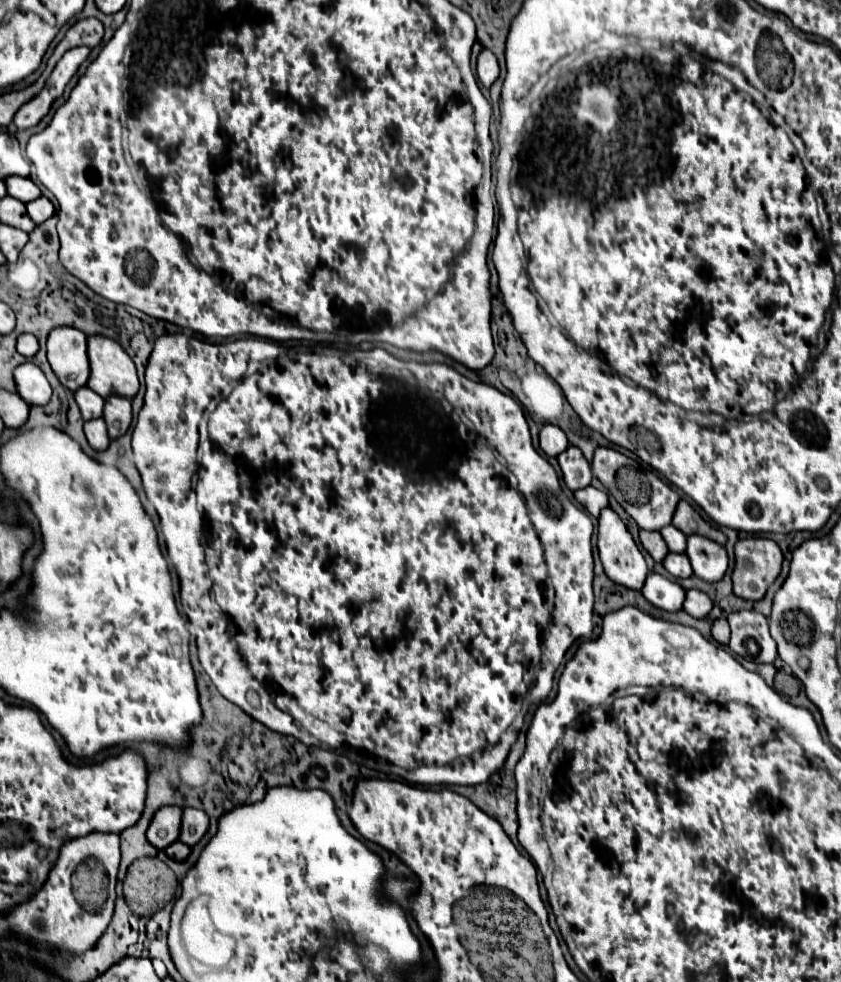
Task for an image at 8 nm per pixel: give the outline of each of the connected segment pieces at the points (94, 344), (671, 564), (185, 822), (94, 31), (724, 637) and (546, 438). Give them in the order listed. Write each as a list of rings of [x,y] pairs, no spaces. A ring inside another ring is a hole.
[[[88,337],[90,379],[88,387],[100,397],[120,395],[132,399],[138,393],[140,381],[132,359],[126,355],[120,343],[108,337]]]
[[[668,553],[666,559],[662,561],[662,565],[672,577],[678,577],[678,579],[692,577],[692,565],[684,553],[682,555],[680,553]]]
[[[184,809],[184,817],[182,817],[182,831],[180,831],[180,841],[194,847],[204,833],[208,831],[210,819],[202,809]]]
[[[80,19],[76,25],[72,25],[66,33],[66,37],[56,47],[54,55],[60,55],[72,47],[96,47],[102,41],[104,27],[98,19]]]
[[[716,619],[712,623],[712,637],[722,645],[726,645],[730,641],[730,627],[728,627],[726,619]]]
[[[544,425],[540,431],[540,447],[548,457],[556,457],[568,449],[566,433],[556,425]]]

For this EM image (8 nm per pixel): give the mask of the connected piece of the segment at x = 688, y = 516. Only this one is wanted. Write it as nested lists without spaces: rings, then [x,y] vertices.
[[[684,499],[678,503],[678,509],[676,509],[674,519],[672,519],[672,525],[678,527],[684,535],[698,533],[698,535],[702,535],[702,537],[708,537],[708,539],[720,543],[720,545],[726,543],[726,535],[724,535],[720,529],[716,529],[716,527],[712,527],[710,523],[706,523],[706,521],[696,513],[696,509],[694,509],[688,501],[684,501]]]

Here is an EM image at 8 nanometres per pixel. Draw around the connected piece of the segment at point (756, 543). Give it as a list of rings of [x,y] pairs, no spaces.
[[[746,537],[736,543],[734,553],[734,595],[748,601],[762,599],[782,569],[782,551],[778,543],[772,539]]]

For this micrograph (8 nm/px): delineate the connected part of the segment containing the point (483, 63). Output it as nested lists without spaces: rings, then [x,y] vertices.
[[[482,49],[482,53],[478,55],[478,67],[476,67],[476,71],[478,71],[480,83],[490,89],[492,83],[494,83],[494,81],[498,79],[498,75],[500,75],[500,67],[498,67],[498,61],[496,61],[496,57],[494,57],[492,51]]]

